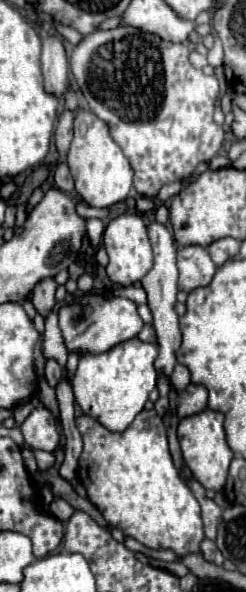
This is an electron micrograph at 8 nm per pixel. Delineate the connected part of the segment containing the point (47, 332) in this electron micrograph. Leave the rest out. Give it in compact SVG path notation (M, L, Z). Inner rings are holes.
M50 311L44 319L44 335L42 335L42 355L46 359L56 359L62 367L66 365L66 357L68 351L64 347L64 341L60 337L60 329L58 329L58 319L56 319L56 311Z

